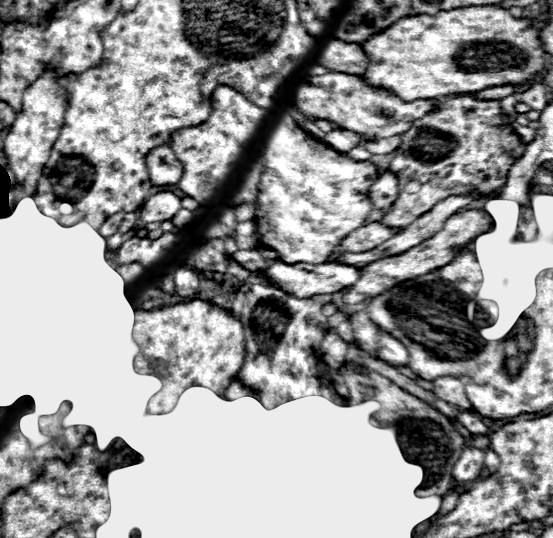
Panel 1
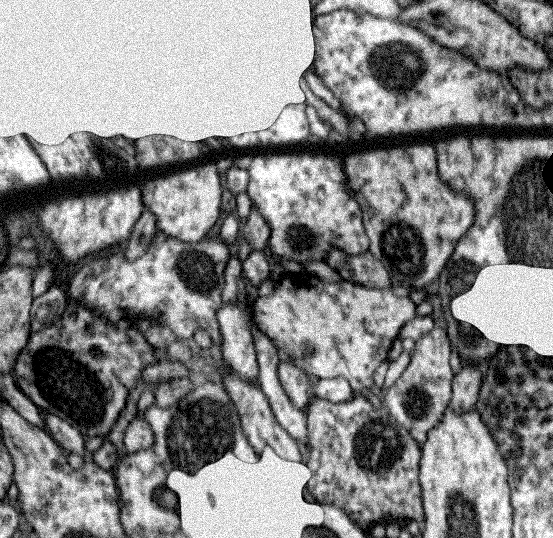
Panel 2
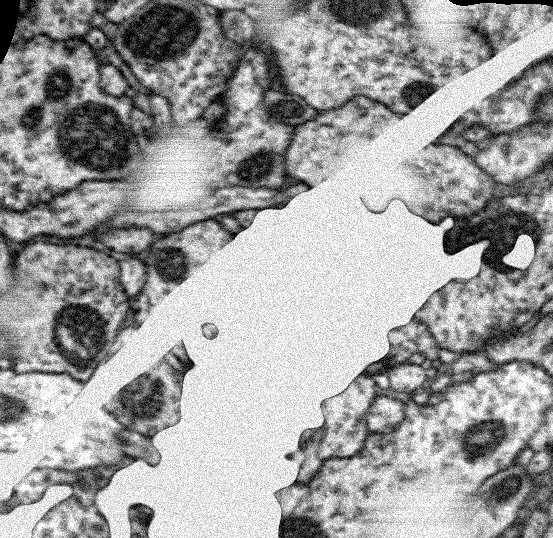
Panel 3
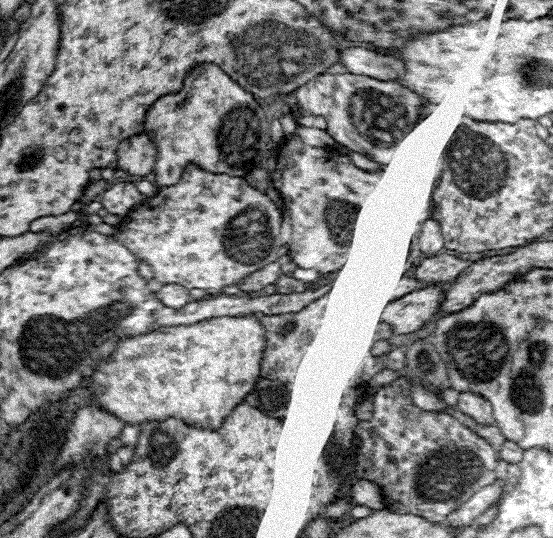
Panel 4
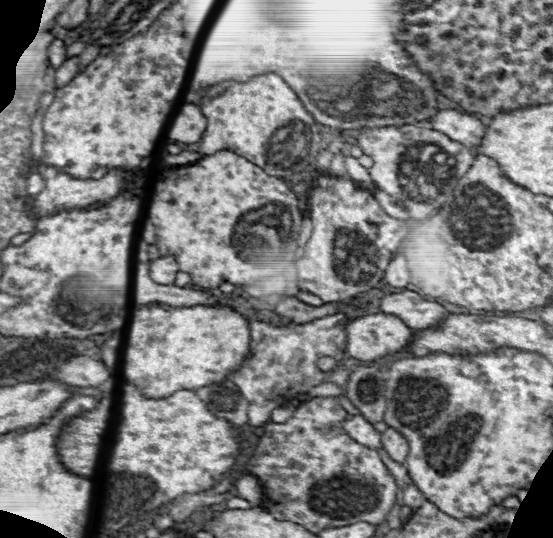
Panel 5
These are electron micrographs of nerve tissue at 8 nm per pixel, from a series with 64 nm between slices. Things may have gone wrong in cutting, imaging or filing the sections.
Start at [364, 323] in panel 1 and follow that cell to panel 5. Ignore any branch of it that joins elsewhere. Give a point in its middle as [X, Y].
[363, 433]

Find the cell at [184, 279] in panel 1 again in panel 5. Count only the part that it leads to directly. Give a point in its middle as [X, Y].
[165, 270]

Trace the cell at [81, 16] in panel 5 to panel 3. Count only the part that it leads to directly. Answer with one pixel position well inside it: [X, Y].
[534, 526]

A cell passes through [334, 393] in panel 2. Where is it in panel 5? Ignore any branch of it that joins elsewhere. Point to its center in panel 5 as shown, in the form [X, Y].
[397, 276]

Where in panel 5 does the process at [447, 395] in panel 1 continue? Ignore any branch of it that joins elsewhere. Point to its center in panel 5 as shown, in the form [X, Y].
[394, 443]

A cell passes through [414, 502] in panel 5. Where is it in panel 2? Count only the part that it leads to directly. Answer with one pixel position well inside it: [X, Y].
[104, 459]

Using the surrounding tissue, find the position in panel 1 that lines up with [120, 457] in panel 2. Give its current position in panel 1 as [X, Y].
[478, 415]

